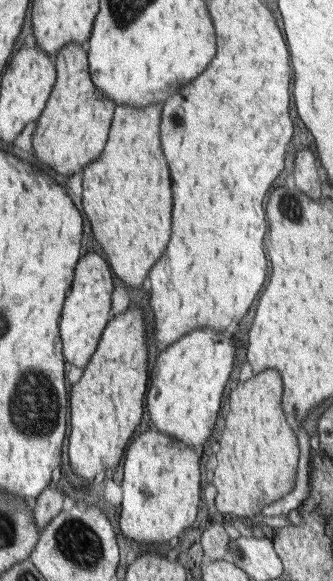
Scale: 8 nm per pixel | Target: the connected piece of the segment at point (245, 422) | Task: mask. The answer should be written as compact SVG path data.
M276 369L239 382L230 393L230 409L213 453L218 461L212 483L218 490L216 508L225 517L236 515L250 520L295 487L300 449L296 426L290 426L286 419L282 396L283 379Z

